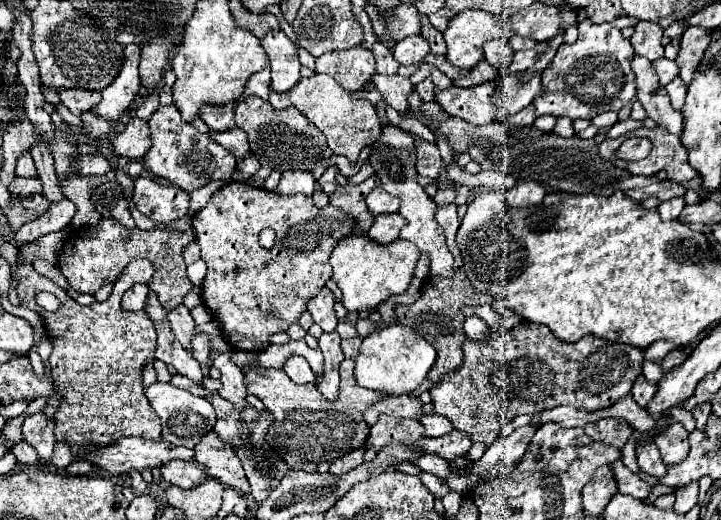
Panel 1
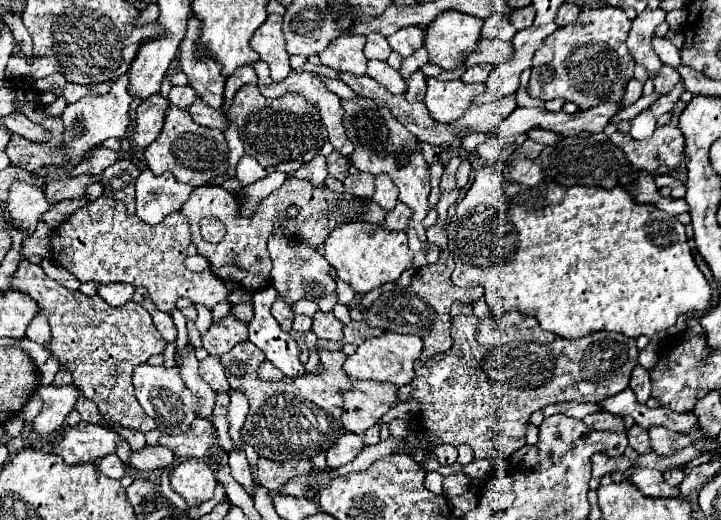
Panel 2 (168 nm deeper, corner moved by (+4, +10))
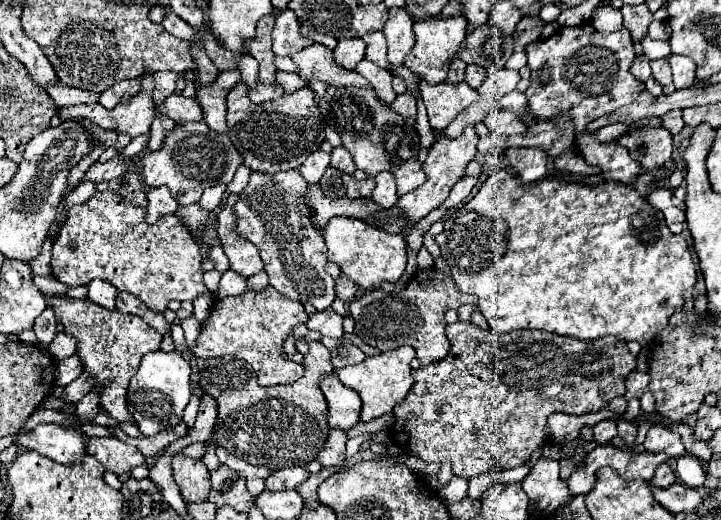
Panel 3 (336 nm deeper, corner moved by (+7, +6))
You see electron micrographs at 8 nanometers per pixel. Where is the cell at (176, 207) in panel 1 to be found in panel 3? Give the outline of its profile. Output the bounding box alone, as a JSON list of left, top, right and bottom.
[146,187,178,223]

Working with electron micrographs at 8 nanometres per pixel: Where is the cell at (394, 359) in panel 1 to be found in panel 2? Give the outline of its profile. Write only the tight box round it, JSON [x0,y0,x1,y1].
[343,331,423,385]

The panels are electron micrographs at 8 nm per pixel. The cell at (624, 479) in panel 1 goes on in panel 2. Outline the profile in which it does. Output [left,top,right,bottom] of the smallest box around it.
[629,469,679,497]

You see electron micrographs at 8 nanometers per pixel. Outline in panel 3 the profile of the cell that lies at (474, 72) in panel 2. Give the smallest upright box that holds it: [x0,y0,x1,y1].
[464,65,486,89]

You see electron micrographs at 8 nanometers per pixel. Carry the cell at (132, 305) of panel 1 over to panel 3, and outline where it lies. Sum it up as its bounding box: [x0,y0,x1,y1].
[88,279,116,309]

